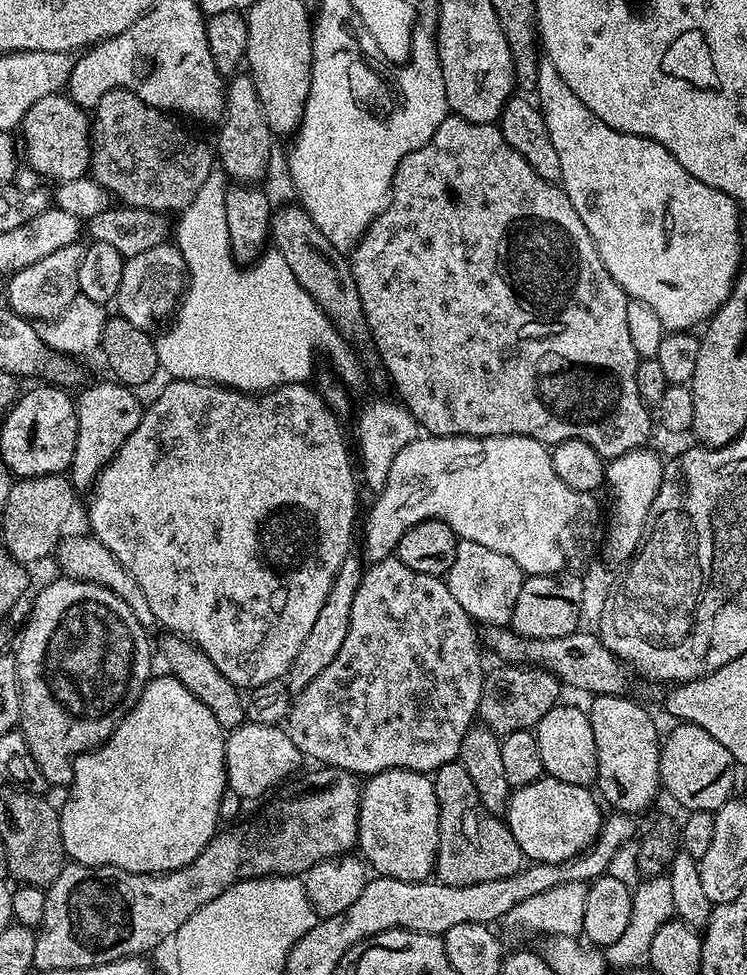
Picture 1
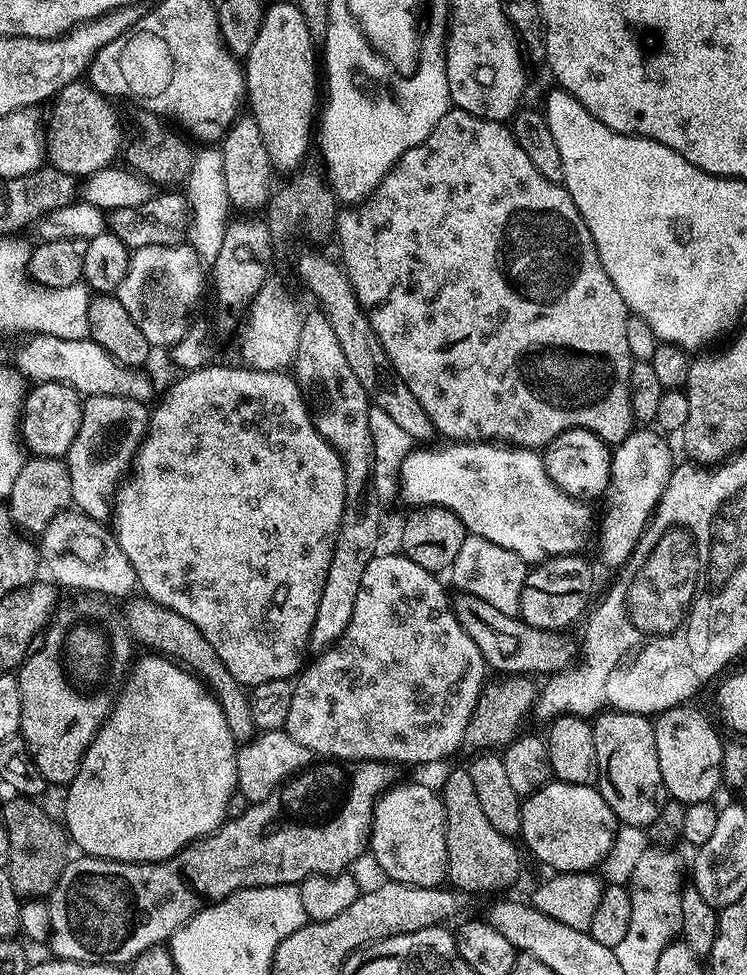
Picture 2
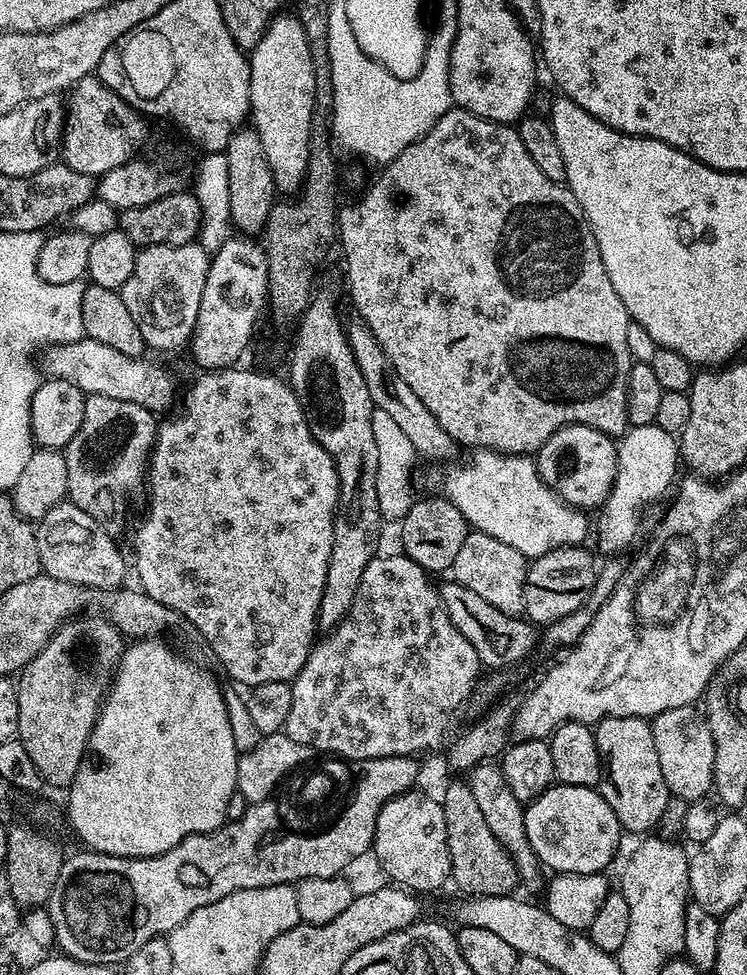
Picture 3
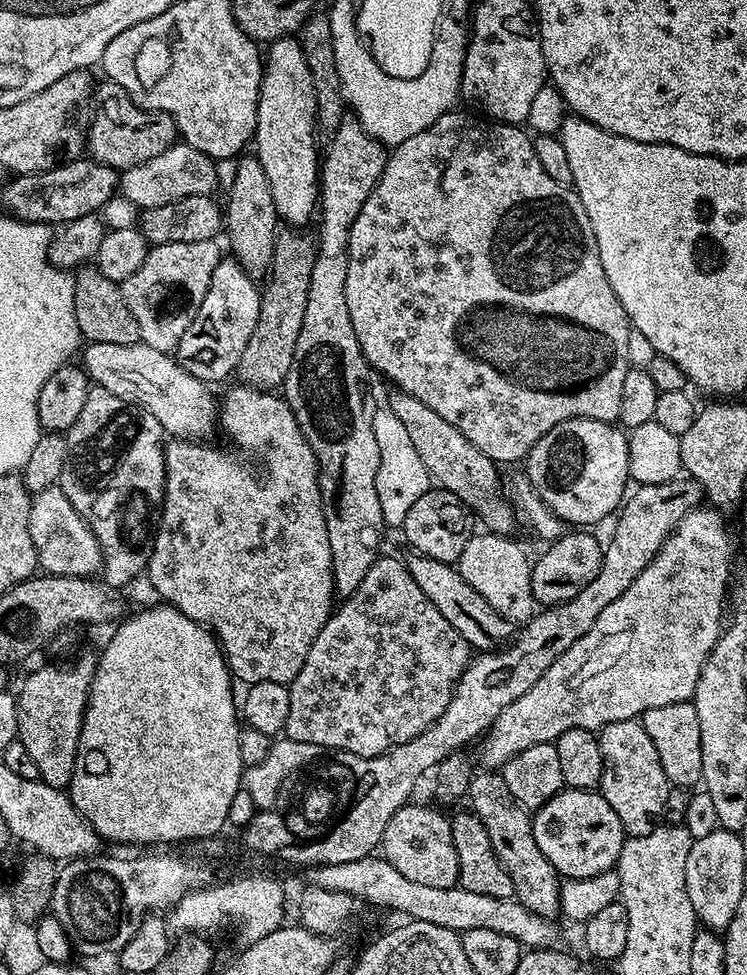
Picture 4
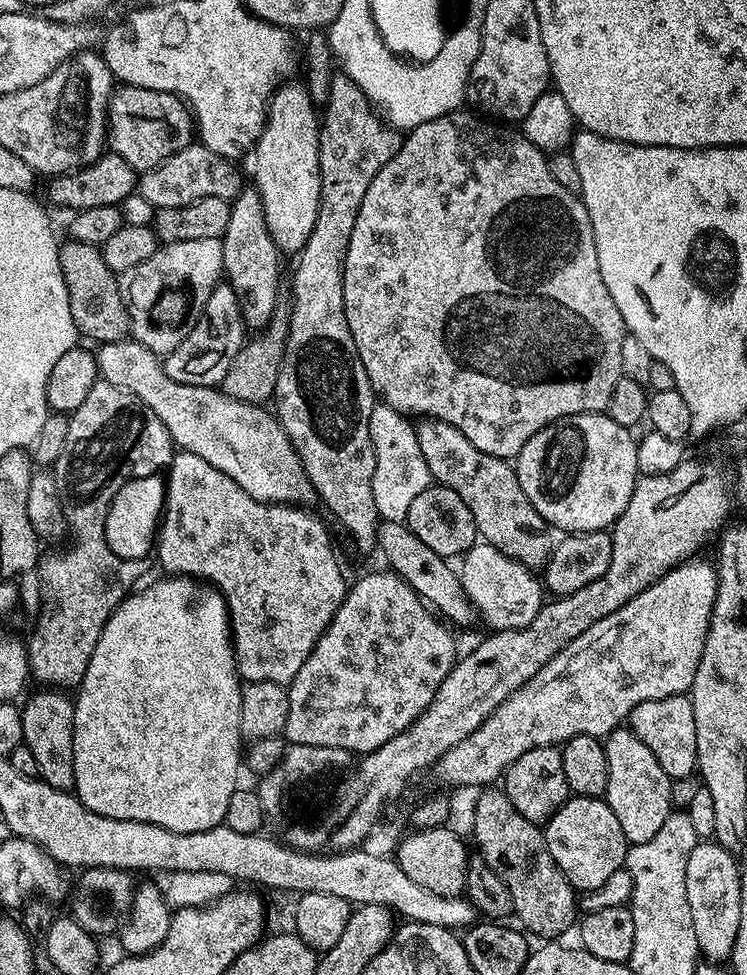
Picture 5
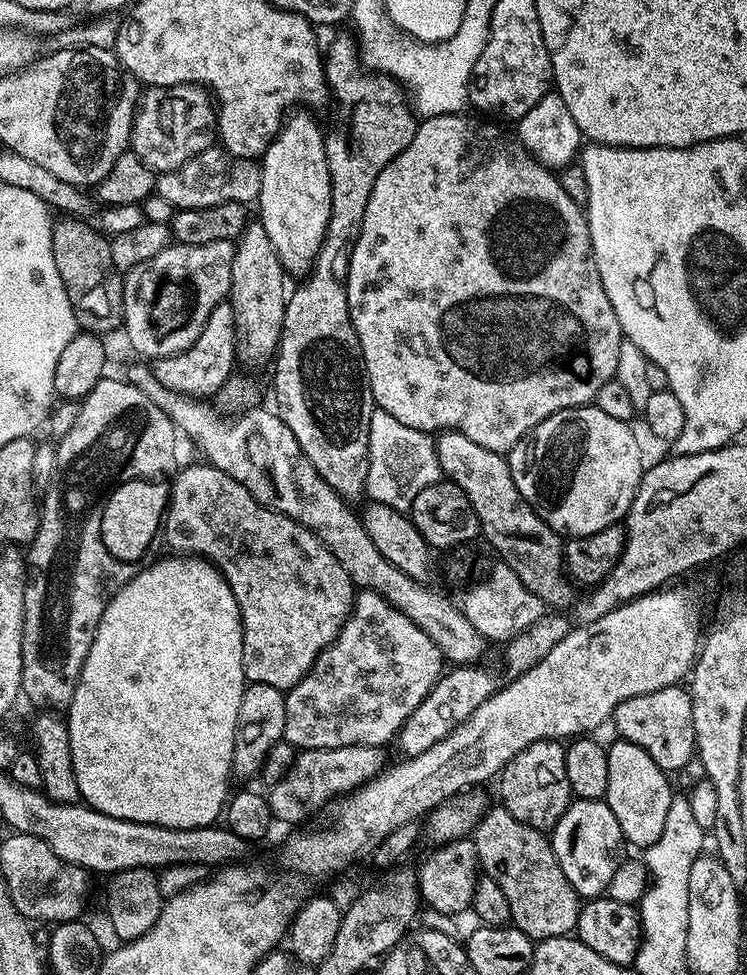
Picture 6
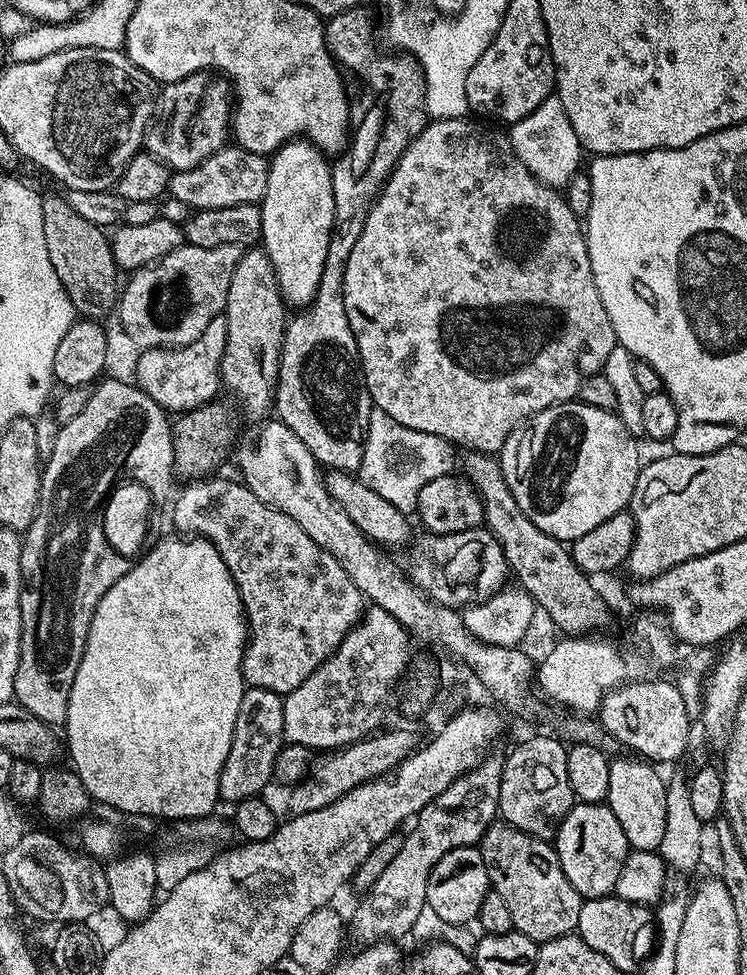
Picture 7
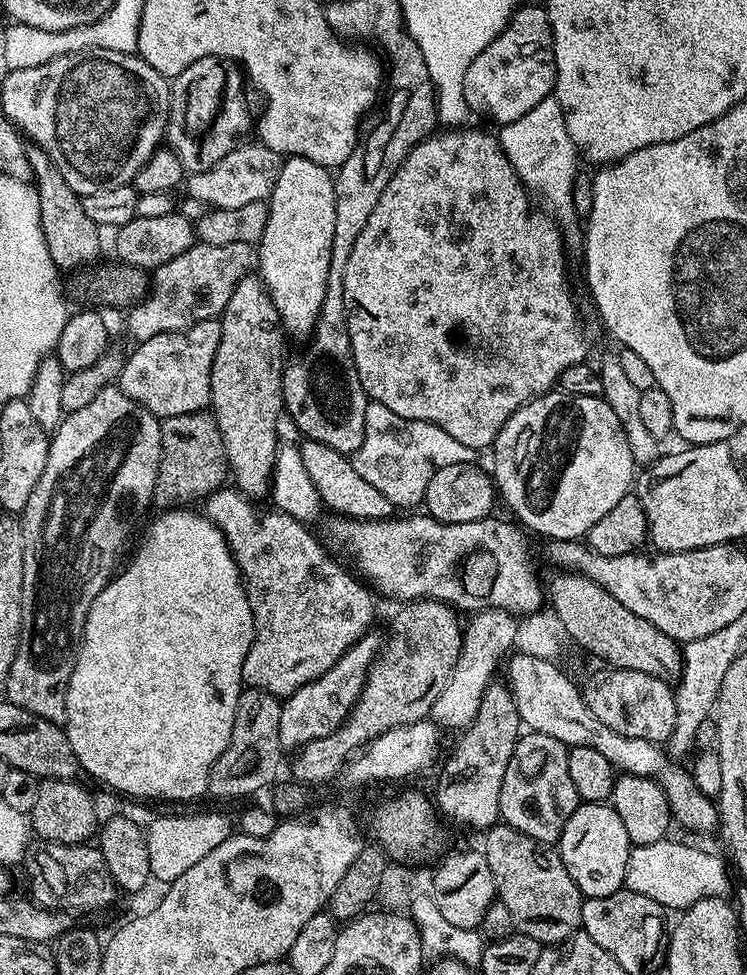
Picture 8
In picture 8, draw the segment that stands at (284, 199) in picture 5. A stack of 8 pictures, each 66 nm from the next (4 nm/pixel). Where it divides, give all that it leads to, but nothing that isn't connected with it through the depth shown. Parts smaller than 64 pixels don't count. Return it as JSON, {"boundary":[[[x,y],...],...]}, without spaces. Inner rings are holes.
{"boundary":[[[289,156],[283,161],[272,195],[267,199],[269,221],[265,233],[258,243],[258,275],[264,282],[264,289],[272,299],[274,310],[280,315],[280,323],[287,335],[311,337],[316,329],[317,316],[326,294],[326,278],[330,270],[330,254],[334,238],[334,206],[336,186],[329,169],[310,162],[310,158]]]}

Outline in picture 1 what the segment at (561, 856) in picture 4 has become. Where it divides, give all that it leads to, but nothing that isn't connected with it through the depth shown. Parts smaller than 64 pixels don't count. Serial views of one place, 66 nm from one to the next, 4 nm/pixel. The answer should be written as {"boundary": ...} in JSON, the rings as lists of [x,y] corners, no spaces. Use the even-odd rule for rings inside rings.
{"boundary":[[[545,775],[530,782],[530,786],[515,789],[508,797],[506,823],[514,842],[529,861],[538,864],[561,864],[580,852],[587,852],[600,837],[602,804],[591,787],[574,786],[570,782],[558,782]]]}

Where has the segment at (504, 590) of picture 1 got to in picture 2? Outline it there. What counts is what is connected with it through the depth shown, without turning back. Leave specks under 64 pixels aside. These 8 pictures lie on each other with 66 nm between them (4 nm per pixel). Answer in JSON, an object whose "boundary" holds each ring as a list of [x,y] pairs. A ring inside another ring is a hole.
{"boundary":[[[469,535],[462,542],[462,550],[458,550],[458,558],[454,558],[450,569],[450,577],[460,587],[459,591],[466,596],[480,598],[494,606],[494,610],[502,610],[507,616],[519,616],[522,586],[528,577],[529,565],[514,550],[506,550],[506,546],[498,546],[481,536]]]}

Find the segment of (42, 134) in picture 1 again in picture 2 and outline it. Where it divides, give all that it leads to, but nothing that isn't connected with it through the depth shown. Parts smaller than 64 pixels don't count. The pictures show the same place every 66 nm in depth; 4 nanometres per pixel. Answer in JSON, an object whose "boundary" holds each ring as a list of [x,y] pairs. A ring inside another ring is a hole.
{"boundary":[[[78,79],[62,86],[50,101],[52,113],[46,116],[46,160],[51,167],[85,178],[109,167],[122,146],[120,130],[109,97],[102,95],[91,83]]]}

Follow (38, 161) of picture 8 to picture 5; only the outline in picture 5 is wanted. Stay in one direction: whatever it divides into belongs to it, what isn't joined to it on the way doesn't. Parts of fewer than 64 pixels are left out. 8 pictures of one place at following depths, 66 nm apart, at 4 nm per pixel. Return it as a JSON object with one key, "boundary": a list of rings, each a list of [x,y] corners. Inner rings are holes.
{"boundary":[[[67,243],[60,244],[60,265],[62,266],[62,278],[66,282],[66,290],[70,298],[70,314],[74,318],[74,326],[77,333],[81,337],[89,336],[90,339],[96,340],[95,343],[97,345],[125,339],[129,335],[132,323],[120,293],[120,282],[117,273],[112,272],[110,266],[106,266],[106,258],[103,251],[97,245]]]}

